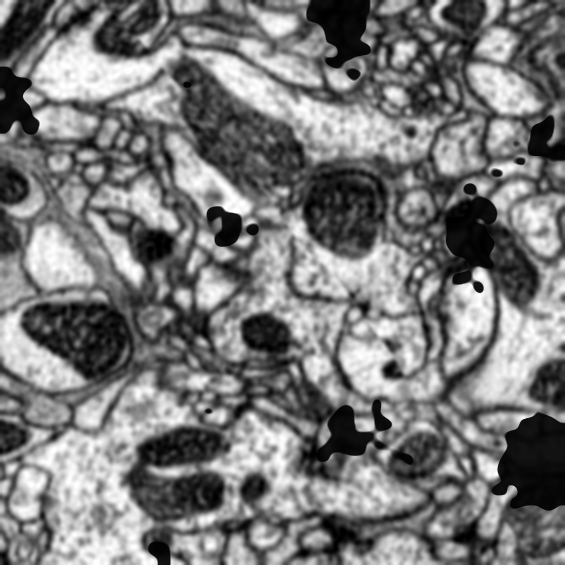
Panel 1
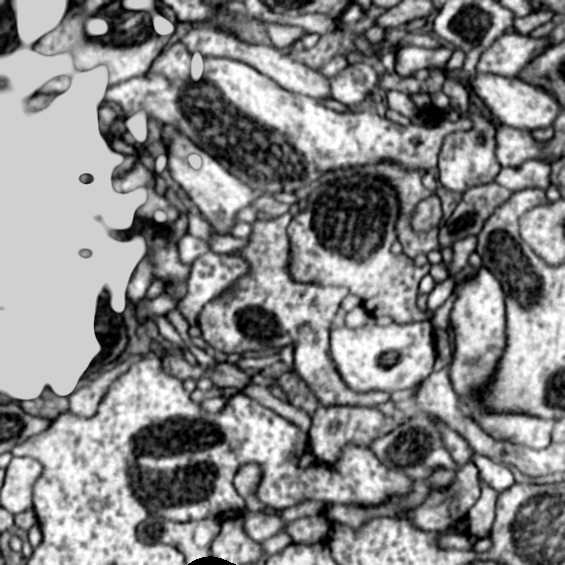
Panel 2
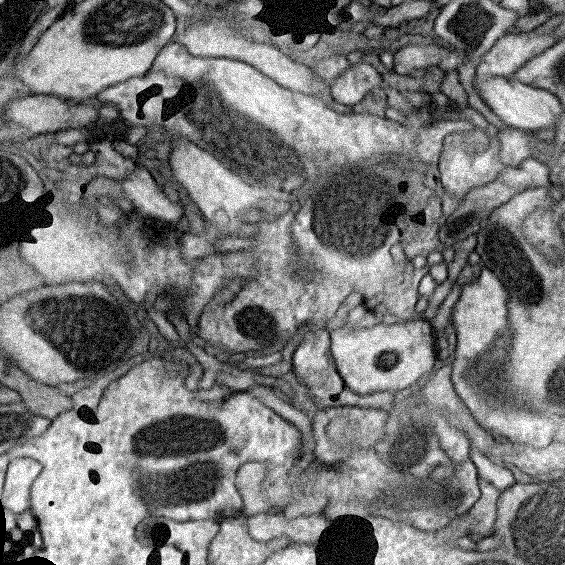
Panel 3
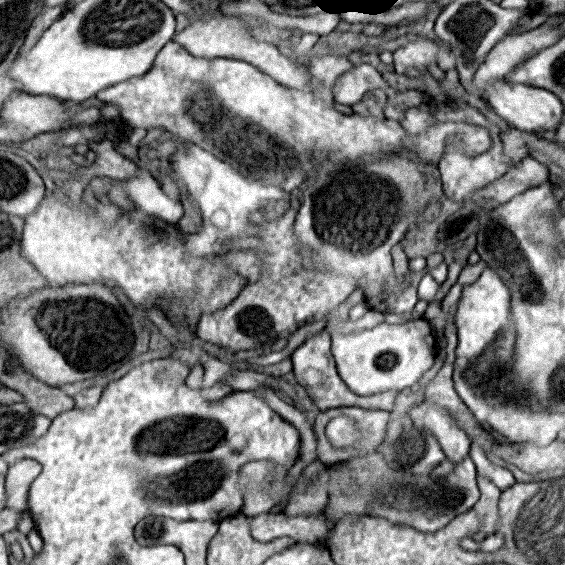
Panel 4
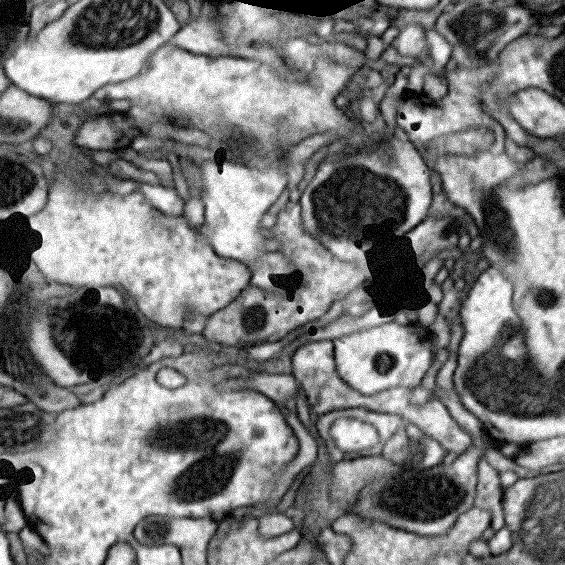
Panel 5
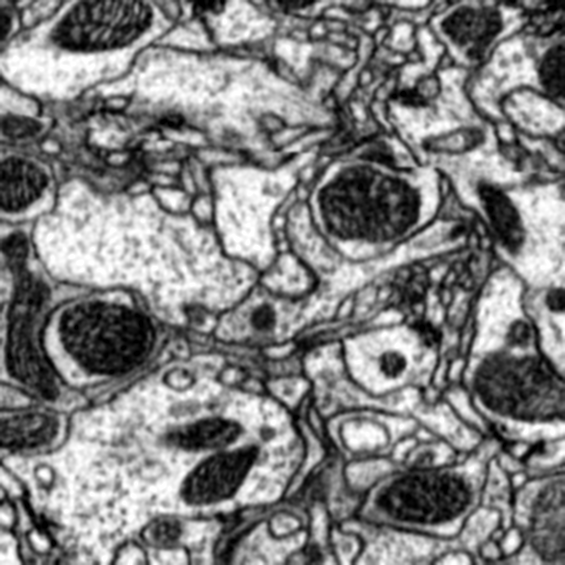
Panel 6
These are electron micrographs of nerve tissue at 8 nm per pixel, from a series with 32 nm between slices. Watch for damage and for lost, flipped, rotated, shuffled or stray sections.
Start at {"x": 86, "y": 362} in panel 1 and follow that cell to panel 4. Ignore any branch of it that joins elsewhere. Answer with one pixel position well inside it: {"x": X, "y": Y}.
{"x": 64, "y": 335}

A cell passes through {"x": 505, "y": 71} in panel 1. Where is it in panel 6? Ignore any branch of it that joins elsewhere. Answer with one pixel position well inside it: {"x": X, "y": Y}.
{"x": 538, "y": 116}

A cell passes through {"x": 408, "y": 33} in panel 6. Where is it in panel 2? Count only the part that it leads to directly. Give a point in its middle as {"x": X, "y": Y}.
{"x": 408, "y": 60}

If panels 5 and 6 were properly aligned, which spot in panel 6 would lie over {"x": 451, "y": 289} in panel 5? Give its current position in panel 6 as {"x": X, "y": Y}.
{"x": 459, "y": 290}

